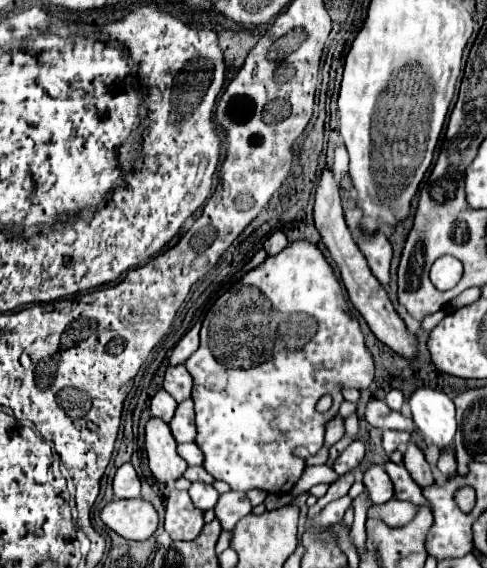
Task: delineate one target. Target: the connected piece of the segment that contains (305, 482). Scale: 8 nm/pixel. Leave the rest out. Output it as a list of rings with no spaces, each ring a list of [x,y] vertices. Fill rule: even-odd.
[[[326,464],[306,467],[305,473],[303,473],[303,477],[295,483],[295,487],[291,489],[291,497],[295,499],[295,497],[299,497],[301,493],[307,493],[313,485],[317,485],[317,483],[333,483],[333,481],[337,481],[337,473],[333,471],[332,468],[328,467]]]

